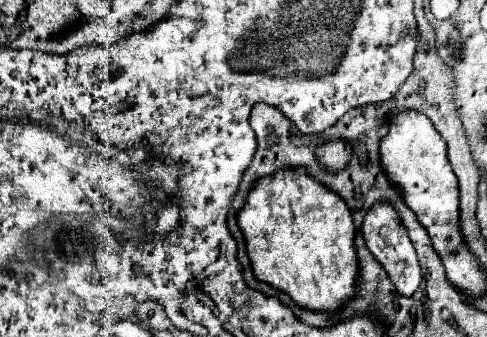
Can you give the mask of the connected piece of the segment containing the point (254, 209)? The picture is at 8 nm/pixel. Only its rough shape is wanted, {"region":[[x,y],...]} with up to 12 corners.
{"region":[[303,170],[237,216],[255,276],[299,306],[355,294],[351,212]]}

